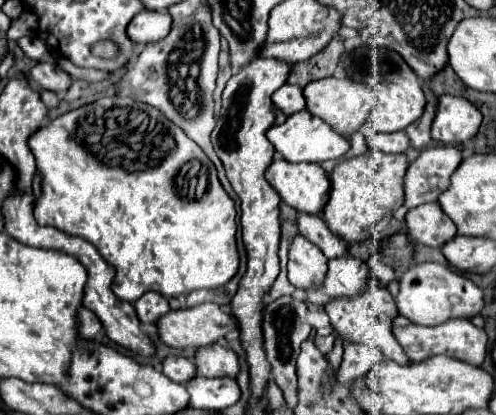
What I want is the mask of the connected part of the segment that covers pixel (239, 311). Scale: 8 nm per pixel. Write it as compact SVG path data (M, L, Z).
M257 56L253 62L249 62L239 74L231 76L223 90L223 104L217 116L215 130L211 134L213 148L221 162L225 164L227 178L235 190L235 194L241 198L241 226L243 226L243 242L247 246L249 264L247 274L243 276L239 284L239 292L231 300L231 312L239 322L239 332L243 346L247 350L247 360L251 366L251 392L253 396L261 396L267 380L269 380L269 364L265 360L263 350L263 338L261 338L261 300L275 282L279 274L279 234L281 234L281 222L279 222L279 194L269 186L265 178L265 170L273 162L273 144L267 140L265 132L275 124L277 120L277 108L271 104L273 92L287 82L291 76L293 66L287 62L277 62L275 58L261 58Z

